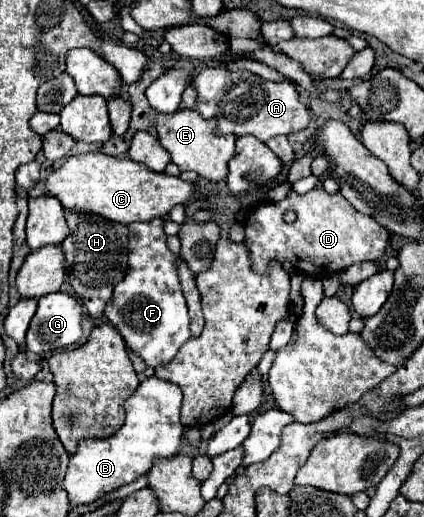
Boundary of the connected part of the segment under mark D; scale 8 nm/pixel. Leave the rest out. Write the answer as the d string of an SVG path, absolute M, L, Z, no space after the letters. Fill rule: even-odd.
M316 186L302 196L290 192L276 204L258 204L248 212L244 226L244 244L252 254L252 268L260 274L268 272L270 260L290 260L296 270L314 278L326 278L356 262L378 260L388 244L388 230L384 226L380 226L372 216L360 214L340 192L328 194L322 186ZM286 210L296 212L296 220L292 224L282 218Z

